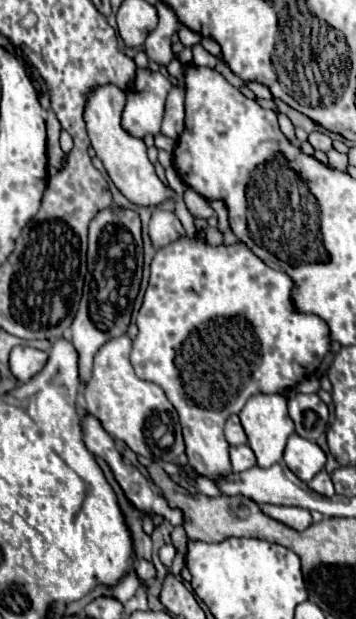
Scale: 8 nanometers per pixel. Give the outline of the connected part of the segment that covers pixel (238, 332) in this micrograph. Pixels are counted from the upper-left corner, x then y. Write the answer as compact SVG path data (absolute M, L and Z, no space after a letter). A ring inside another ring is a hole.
M186 237L180 241L174 241L162 249L156 251L154 259L152 259L152 273L150 273L150 281L148 281L148 289L144 295L144 303L140 307L136 325L138 325L138 337L134 339L134 349L130 355L130 361L134 365L134 371L140 379L156 383L170 399L170 403L174 405L174 409L178 411L180 417L180 425L182 425L182 435L184 435L184 445L186 445L186 455L188 455L188 465L202 477L210 477L216 479L220 475L230 475L232 473L232 465L230 465L230 457L228 457L228 441L224 439L222 427L226 423L226 419L232 413L238 413L244 403L248 401L248 397L252 395L260 395L260 393L284 393L290 387L296 387L302 379L314 375L314 371L318 369L318 365L322 363L324 355L330 351L330 337L328 337L328 325L316 317L316 315L302 315L302 313L294 313L292 305L290 305L290 291L292 291L294 283L292 279L276 269L270 269L268 265L264 265L244 243L236 243L232 247L210 247L204 241L200 241L198 237L194 237L192 241L188 241Z

